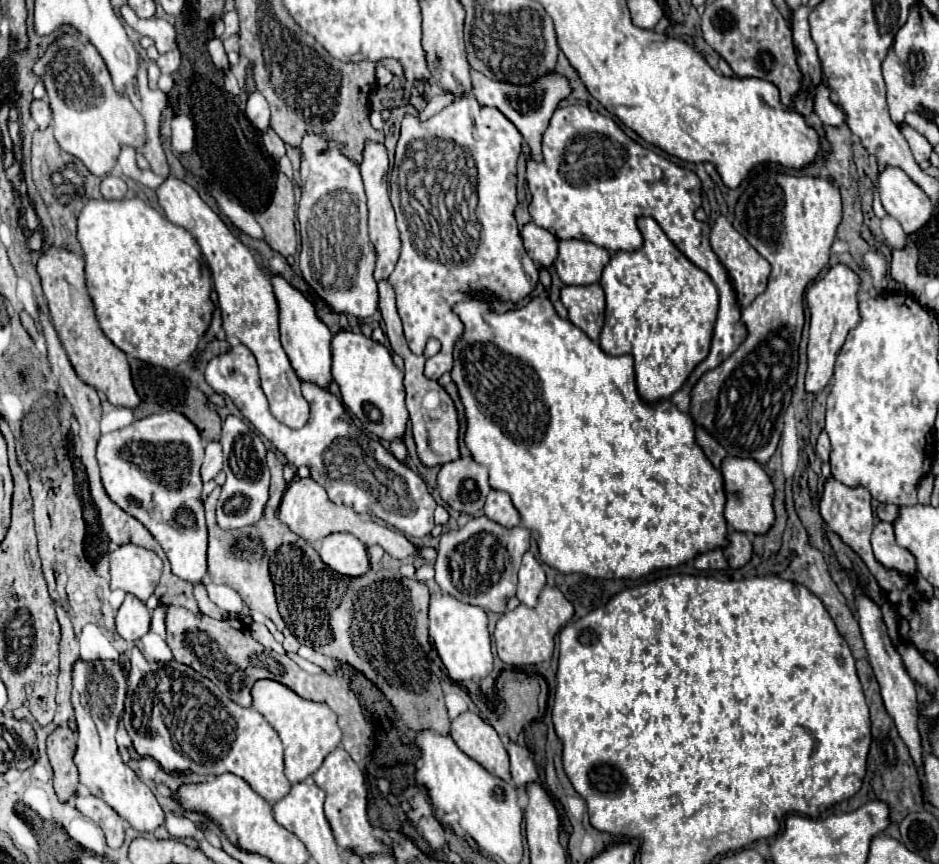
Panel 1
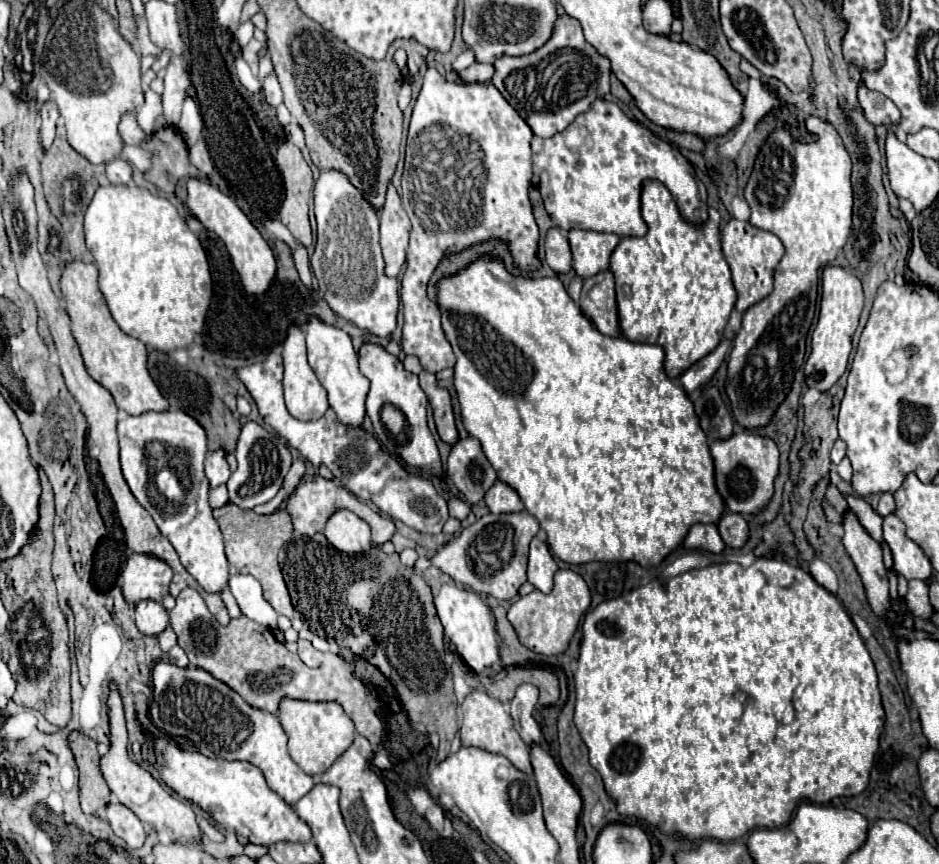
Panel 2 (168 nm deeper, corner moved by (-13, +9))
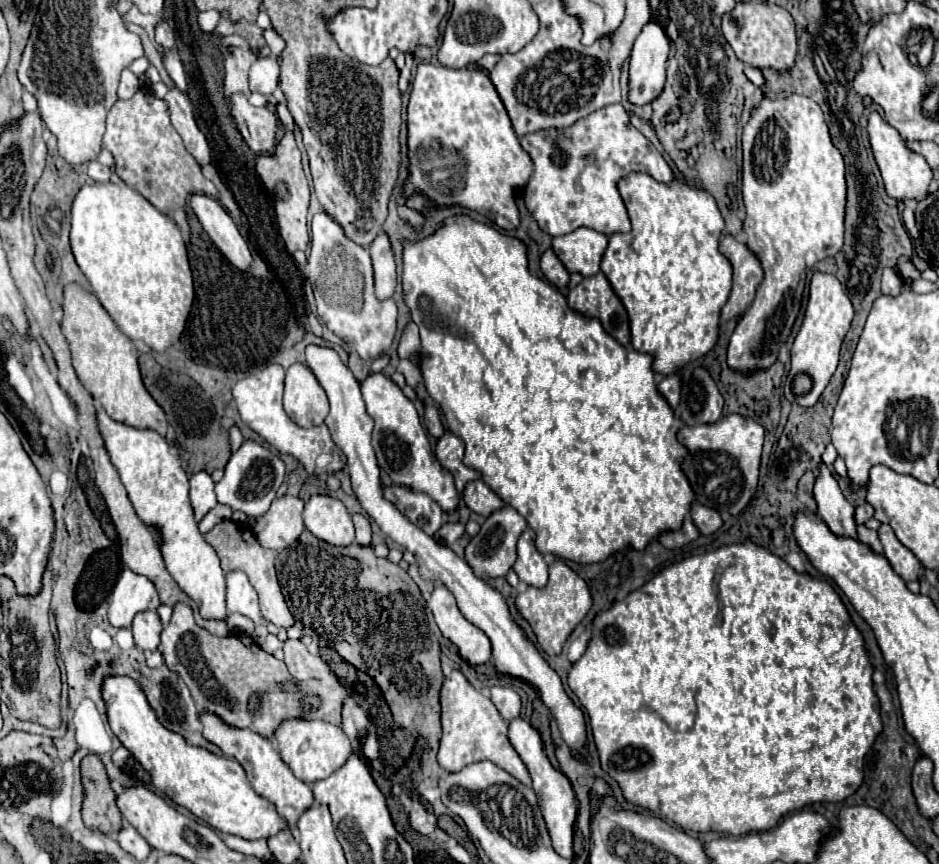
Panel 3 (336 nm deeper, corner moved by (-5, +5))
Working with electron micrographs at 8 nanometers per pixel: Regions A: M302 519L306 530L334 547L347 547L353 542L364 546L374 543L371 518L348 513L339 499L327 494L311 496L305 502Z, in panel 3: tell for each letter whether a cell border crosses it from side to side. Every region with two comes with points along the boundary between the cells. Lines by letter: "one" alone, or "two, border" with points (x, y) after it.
A: two, border (352, 514), (351, 520), (355, 529), (356, 541)

